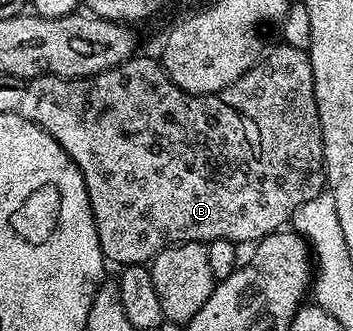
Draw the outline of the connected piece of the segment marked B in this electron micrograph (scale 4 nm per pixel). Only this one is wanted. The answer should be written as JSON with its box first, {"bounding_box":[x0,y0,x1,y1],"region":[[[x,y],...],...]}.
{"bounding_box":[18,45,326,265],"region":[[[279,45],[280,47],[271,46],[269,50],[263,54],[262,58],[250,67],[245,73],[236,80],[232,85],[228,85],[219,91],[213,91],[207,95],[190,95],[184,89],[180,89],[169,79],[162,69],[162,64],[157,58],[149,59],[148,56],[139,54],[133,59],[126,59],[120,65],[116,65],[107,71],[101,71],[95,75],[86,75],[83,79],[61,79],[55,75],[41,75],[27,82],[24,89],[24,101],[20,101],[18,111],[28,121],[32,121],[36,125],[40,125],[40,129],[47,131],[56,142],[62,146],[64,153],[68,153],[68,157],[72,157],[72,161],[80,169],[80,173],[84,177],[84,185],[88,189],[88,201],[92,205],[92,217],[96,221],[96,233],[100,237],[100,249],[103,255],[111,264],[129,265],[132,263],[149,264],[154,256],[159,255],[165,247],[175,243],[204,243],[210,244],[217,239],[227,239],[239,245],[245,243],[253,244],[255,241],[262,239],[265,235],[271,235],[272,232],[285,228],[291,222],[296,213],[296,209],[300,209],[300,205],[304,205],[304,201],[312,201],[312,197],[316,197],[326,187],[326,162],[324,161],[324,145],[322,144],[322,130],[320,129],[320,117],[316,109],[316,93],[314,92],[314,78],[312,77],[312,61],[310,60],[309,50],[300,48],[292,48],[287,45]]]}

